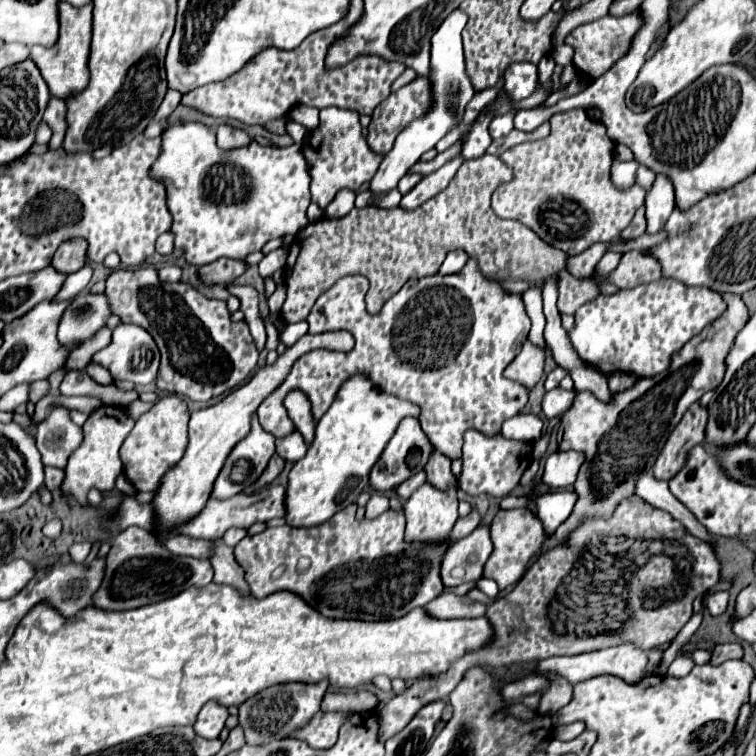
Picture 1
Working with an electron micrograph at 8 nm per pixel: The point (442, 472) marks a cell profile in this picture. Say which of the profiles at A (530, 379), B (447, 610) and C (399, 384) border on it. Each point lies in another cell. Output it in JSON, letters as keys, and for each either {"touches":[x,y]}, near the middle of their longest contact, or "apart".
{"A":"apart","B":"apart","C":{"touches":[442,453]}}

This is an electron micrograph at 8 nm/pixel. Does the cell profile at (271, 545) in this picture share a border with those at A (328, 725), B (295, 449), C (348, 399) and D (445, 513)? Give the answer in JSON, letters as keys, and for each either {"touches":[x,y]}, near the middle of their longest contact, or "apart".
{"A":"apart","B":"apart","C":{"touches":[322,522]},"D":{"touches":[418,541]}}

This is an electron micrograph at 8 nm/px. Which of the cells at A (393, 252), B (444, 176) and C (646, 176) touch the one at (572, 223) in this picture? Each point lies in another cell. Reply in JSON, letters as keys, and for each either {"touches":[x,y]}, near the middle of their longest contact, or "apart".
{"A":{"touches":[517,219]},"B":"apart","C":{"touches":[641,186]}}

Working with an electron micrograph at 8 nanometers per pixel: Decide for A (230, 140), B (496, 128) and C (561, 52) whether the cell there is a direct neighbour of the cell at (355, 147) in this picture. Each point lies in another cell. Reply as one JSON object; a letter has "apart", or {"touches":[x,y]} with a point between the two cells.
{"A":"apart","B":"apart","C":"apart"}

